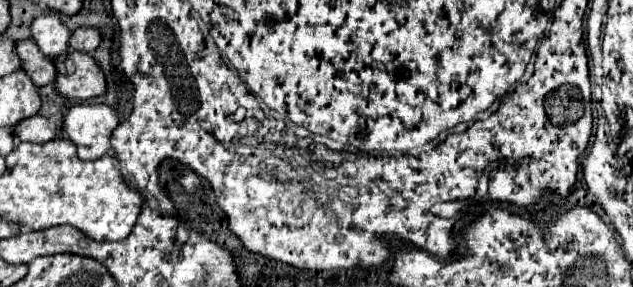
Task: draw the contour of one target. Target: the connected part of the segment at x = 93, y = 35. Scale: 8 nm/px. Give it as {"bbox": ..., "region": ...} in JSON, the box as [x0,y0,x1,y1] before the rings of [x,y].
{"bbox":[69,27,101,53],"region":[[[79,27],[73,31],[71,35],[71,45],[69,51],[83,51],[83,53],[91,53],[99,47],[101,43],[101,31],[99,29],[91,29],[91,27]]]}

